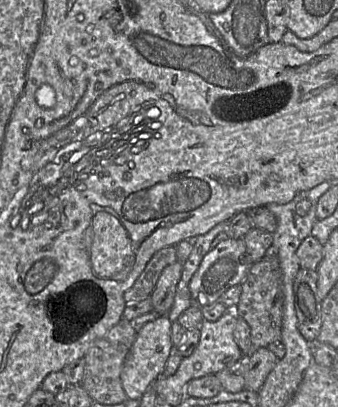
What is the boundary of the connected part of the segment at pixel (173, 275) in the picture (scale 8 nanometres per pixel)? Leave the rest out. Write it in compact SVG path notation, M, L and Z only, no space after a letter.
M175 262L163 270L149 297L152 303L152 312L159 316L168 314L174 301L182 269L183 263Z

